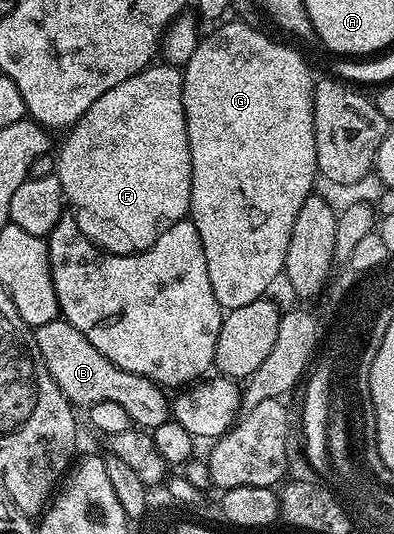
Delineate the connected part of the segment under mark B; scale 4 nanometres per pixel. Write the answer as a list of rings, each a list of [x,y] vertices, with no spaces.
[[[63,319],[43,323],[43,327],[35,330],[35,336],[47,371],[53,376],[55,383],[61,388],[70,405],[88,407],[104,401],[119,403],[119,407],[123,407],[123,411],[127,411],[127,415],[133,420],[134,426],[145,431],[151,431],[155,427],[159,427],[159,423],[170,420],[171,401],[168,396],[165,398],[166,390],[162,386],[157,385],[151,379],[143,379],[143,375],[135,375],[131,371],[123,371],[119,367],[115,367],[115,363],[111,363],[111,359],[107,359],[107,355],[95,351],[95,347],[91,347],[89,340],[79,331],[75,331],[75,327],[71,327],[71,323],[67,323]]]

